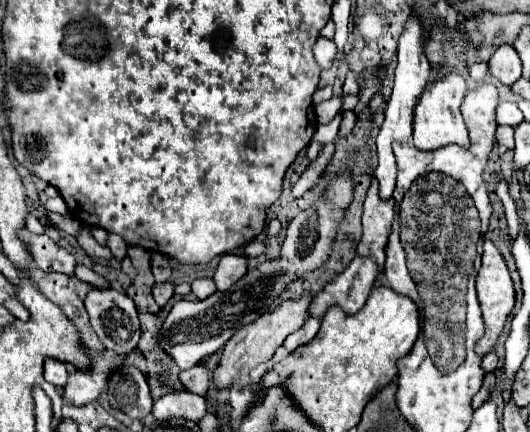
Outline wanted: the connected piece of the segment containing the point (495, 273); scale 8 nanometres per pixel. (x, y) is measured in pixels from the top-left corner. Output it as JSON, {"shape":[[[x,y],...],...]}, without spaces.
{"shape":[[[486,239],[484,241],[484,253],[482,253],[482,267],[480,267],[480,273],[478,273],[478,279],[476,279],[476,291],[478,291],[478,301],[480,301],[480,309],[482,309],[482,317],[484,317],[484,325],[486,325],[486,333],[484,337],[476,343],[476,353],[480,355],[486,355],[494,349],[502,329],[504,329],[504,323],[506,323],[506,317],[512,313],[512,307],[514,307],[514,283],[512,283],[512,277],[510,277],[510,271],[506,267],[506,261],[502,257],[502,253],[496,249],[496,245]]]}

